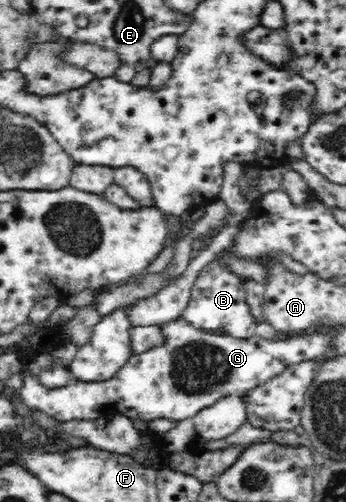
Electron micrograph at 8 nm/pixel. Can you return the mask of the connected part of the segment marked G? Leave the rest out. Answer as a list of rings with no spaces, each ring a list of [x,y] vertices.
[[[183,318],[165,322],[165,344],[150,348],[143,353],[135,354],[118,371],[105,382],[87,382],[73,375],[60,387],[49,389],[40,383],[38,375],[22,368],[19,372],[21,386],[19,396],[23,404],[31,411],[39,411],[55,417],[62,423],[69,421],[97,420],[97,418],[120,414],[131,422],[151,422],[165,419],[179,422],[195,416],[200,410],[213,406],[215,402],[225,397],[245,400],[251,390],[263,386],[270,378],[282,373],[287,366],[311,358],[320,353],[330,339],[324,334],[301,335],[285,340],[265,340],[255,335],[251,338],[235,338],[213,330],[200,330],[190,326]]]

